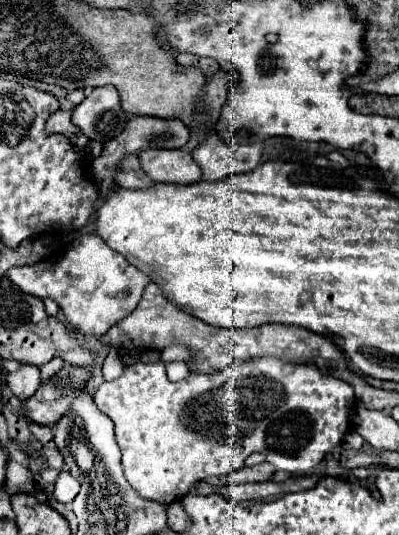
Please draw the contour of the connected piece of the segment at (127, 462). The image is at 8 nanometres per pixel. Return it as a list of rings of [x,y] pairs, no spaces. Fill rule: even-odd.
[[[173,345],[171,349],[163,349],[161,351],[161,357],[157,363],[135,363],[135,365],[129,365],[125,367],[125,373],[115,379],[115,381],[107,381],[103,383],[99,389],[97,389],[97,407],[101,409],[101,413],[105,413],[113,423],[115,423],[115,439],[117,439],[117,445],[123,453],[123,473],[125,473],[125,479],[129,481],[129,485],[137,491],[139,497],[143,499],[149,499],[149,501],[157,501],[157,503],[173,503],[179,501],[181,497],[187,495],[187,491],[197,483],[197,481],[203,481],[211,475],[229,475],[237,469],[243,467],[243,461],[247,459],[247,455],[251,453],[263,453],[265,455],[265,461],[271,463],[275,469],[279,471],[289,471],[289,473],[295,473],[295,475],[305,475],[305,473],[311,473],[323,459],[329,451],[333,451],[335,447],[339,447],[343,443],[343,437],[347,435],[347,431],[351,431],[351,423],[349,423],[349,415],[353,411],[353,405],[355,405],[355,391],[353,391],[353,385],[341,381],[341,379],[335,379],[331,375],[325,375],[321,373],[321,369],[313,363],[309,365],[287,365],[285,361],[275,361],[275,357],[261,357],[261,359],[253,359],[241,367],[227,367],[225,371],[221,373],[213,373],[213,375],[205,375],[205,373],[189,373],[189,377],[185,377],[183,381],[179,383],[173,383],[167,379],[167,373],[165,373],[165,367],[167,363],[171,361],[189,361],[191,359],[191,353],[187,347],[183,345]]]

